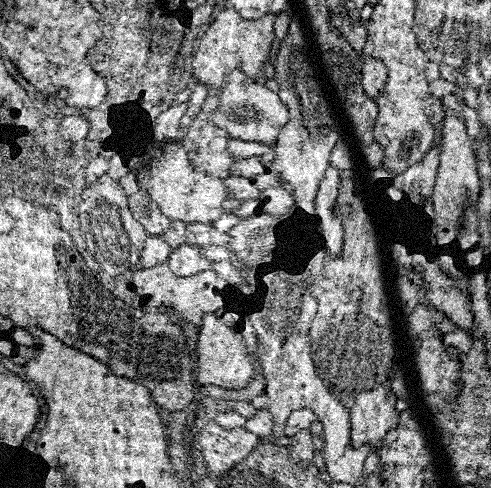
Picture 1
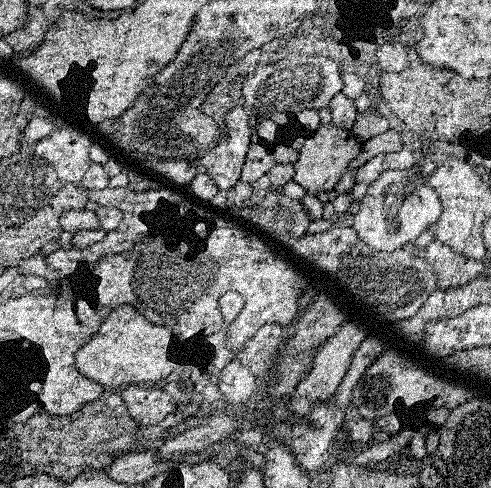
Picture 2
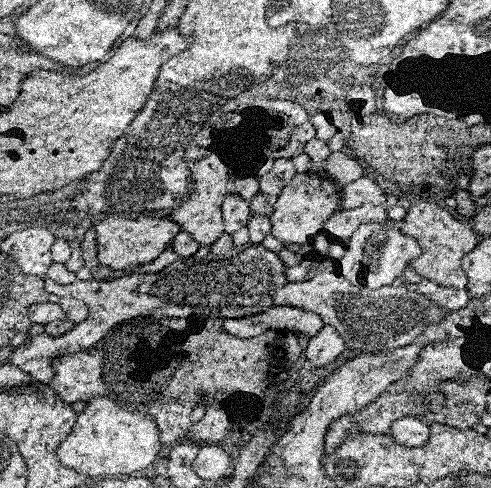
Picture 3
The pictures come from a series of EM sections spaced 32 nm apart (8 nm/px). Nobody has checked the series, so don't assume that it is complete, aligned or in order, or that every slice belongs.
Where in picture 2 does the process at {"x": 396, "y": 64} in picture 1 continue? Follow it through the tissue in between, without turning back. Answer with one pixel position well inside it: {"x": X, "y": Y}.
{"x": 397, "y": 381}

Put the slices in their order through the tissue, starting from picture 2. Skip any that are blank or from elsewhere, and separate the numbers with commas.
2, 3, 1

